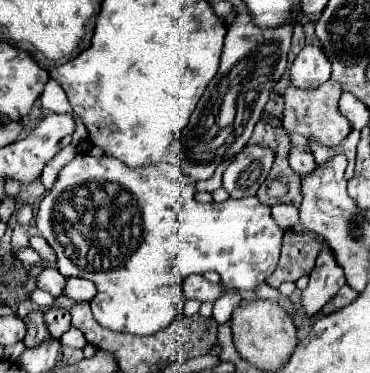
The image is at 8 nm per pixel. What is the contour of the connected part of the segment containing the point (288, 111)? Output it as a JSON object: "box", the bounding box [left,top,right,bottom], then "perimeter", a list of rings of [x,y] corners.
{"box":[283,80,351,146],"perimeter":[[[329,80],[315,90],[299,90],[299,88],[289,86],[285,92],[283,126],[289,132],[297,132],[301,136],[313,136],[317,142],[321,142],[325,146],[339,144],[351,132],[349,122],[337,112],[337,102],[339,102],[341,94],[343,94],[343,88],[337,86],[335,80]]]}

